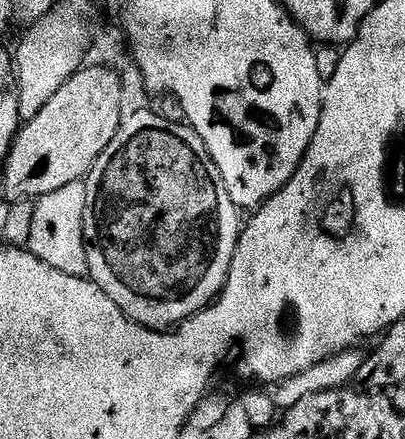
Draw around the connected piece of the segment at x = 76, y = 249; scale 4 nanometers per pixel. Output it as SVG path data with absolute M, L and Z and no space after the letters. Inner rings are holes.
M84 180L67 183L51 195L36 198L31 219L31 239L28 250L39 258L47 267L63 271L63 275L89 277L89 264L85 250L85 208L87 207L87 187Z

